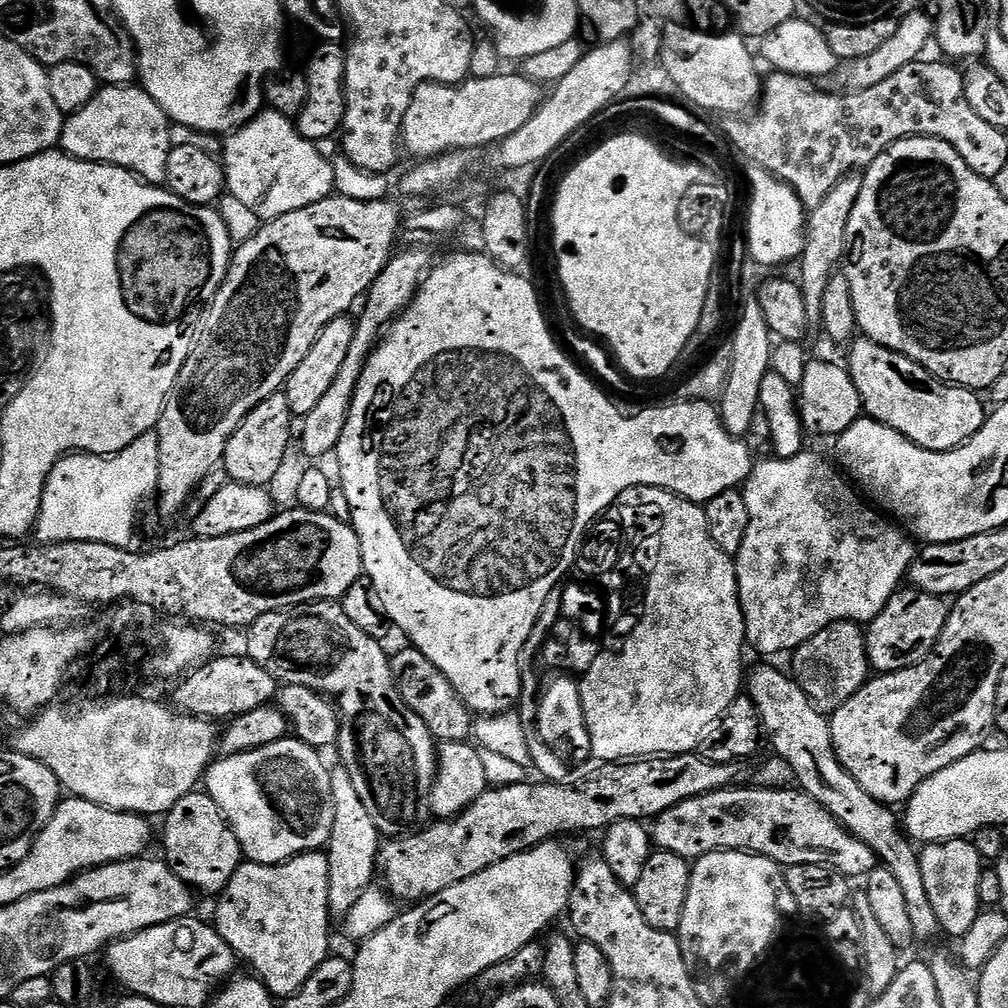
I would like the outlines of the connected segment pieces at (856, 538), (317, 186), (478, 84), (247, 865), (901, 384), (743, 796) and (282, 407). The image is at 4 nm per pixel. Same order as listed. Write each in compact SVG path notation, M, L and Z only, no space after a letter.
M811 450L802 451L794 458L771 459L764 460L761 464L760 461L753 463L752 473L742 485L746 506L750 509L750 527L746 530L746 539L742 541L742 550L738 550L738 554L734 557L738 594L744 615L744 635L747 643L751 647L753 644L764 656L776 656L779 652L795 653L797 648L801 648L806 642L810 642L810 638L814 638L814 634L818 634L818 630L826 630L826 626L837 624L843 620L850 620L853 624L861 626L867 625L884 609L886 602L890 602L893 594L901 591L908 569L911 568L912 560L918 551L913 537L899 523L893 522L887 515L869 507L865 497L845 479L841 469L833 461L832 465L826 457L819 456L818 453L811 452Z
M263 109L246 127L229 133L223 140L222 163L227 193L259 221L276 220L333 193L331 161L322 156L313 141L301 135L291 117Z
M523 74L469 78L459 84L419 84L412 93L410 110L406 110L402 133L403 151L407 155L409 152L410 155L417 156L415 159L421 162L457 150L475 150L474 148L482 148L486 144L495 146L510 134L514 134L514 130L526 126L526 122L530 122L541 103L541 85Z
M320 850L304 852L281 864L244 862L219 893L216 933L253 968L251 971L263 980L273 997L293 996L330 955L329 874L328 857Z
M867 338L853 339L848 350L846 367L858 390L867 419L890 426L910 442L935 452L949 452L955 448L962 448L970 437L982 430L986 419L986 407L984 408L983 402L976 397L979 395L973 389L959 388L957 384L945 384L944 381L930 375L922 366L918 366L918 362Z
M733 786L723 788L710 794L702 794L690 798L686 802L678 802L678 806L670 806L662 814L651 821L650 835L652 843L661 852L678 854L683 860L694 862L711 852L753 852L759 856L770 858L775 864L829 864L849 878L867 877L877 867L876 856L853 832L844 829L826 809L814 802L807 793L801 790L766 790L751 786Z
M283 391L275 392L270 398L258 402L250 414L230 434L230 442L226 442L223 471L228 471L227 479L241 484L253 484L259 488L271 485L271 480L280 472L284 459L288 456L288 443L293 443L294 417L290 410L290 402Z

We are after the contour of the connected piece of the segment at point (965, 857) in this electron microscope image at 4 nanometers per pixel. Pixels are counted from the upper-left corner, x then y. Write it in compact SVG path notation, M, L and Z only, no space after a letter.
M968 838L925 844L919 849L919 854L926 894L930 898L930 906L934 906L941 933L945 937L963 938L982 911L978 898L978 878L982 878L985 861L981 860L975 843Z

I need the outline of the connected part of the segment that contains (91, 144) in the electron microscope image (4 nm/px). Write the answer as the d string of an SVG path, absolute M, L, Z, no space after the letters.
M104 86L82 111L65 119L59 147L76 160L125 168L144 183L160 186L166 181L166 162L174 147L172 131L168 115L143 87Z

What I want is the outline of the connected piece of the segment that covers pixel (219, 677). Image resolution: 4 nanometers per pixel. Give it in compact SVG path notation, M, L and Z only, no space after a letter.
M216 654L212 659L205 660L179 681L181 684L176 688L174 701L179 711L190 716L200 716L204 720L227 722L234 716L250 714L250 710L258 710L262 705L275 701L278 681L269 672L262 670L258 662L254 662L247 654L220 655Z

